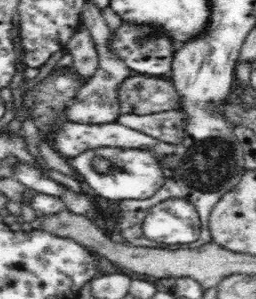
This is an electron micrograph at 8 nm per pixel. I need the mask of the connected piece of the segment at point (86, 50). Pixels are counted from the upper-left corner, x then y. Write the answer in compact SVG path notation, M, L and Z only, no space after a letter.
M81 20L73 36L69 39L66 48L73 55L72 68L76 75L88 81L94 76L99 67L99 57L95 49L95 41Z

